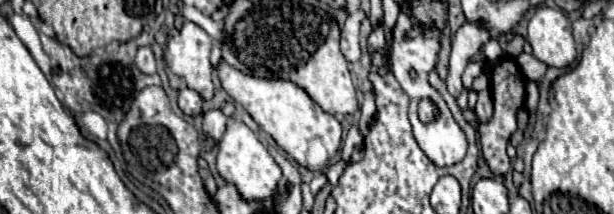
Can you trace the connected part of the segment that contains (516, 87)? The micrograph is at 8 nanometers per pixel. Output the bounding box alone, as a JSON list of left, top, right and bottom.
[479,58,527,176]

